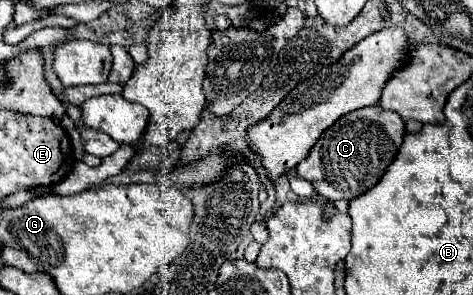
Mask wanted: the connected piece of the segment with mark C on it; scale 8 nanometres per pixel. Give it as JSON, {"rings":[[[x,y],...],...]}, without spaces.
{"rings":[[[379,106],[353,110],[341,116],[331,128],[321,134],[309,156],[299,162],[297,176],[309,180],[315,190],[327,200],[349,202],[379,182],[387,166],[393,162],[399,146],[403,144],[403,134],[405,124],[395,112],[383,110]]]}

